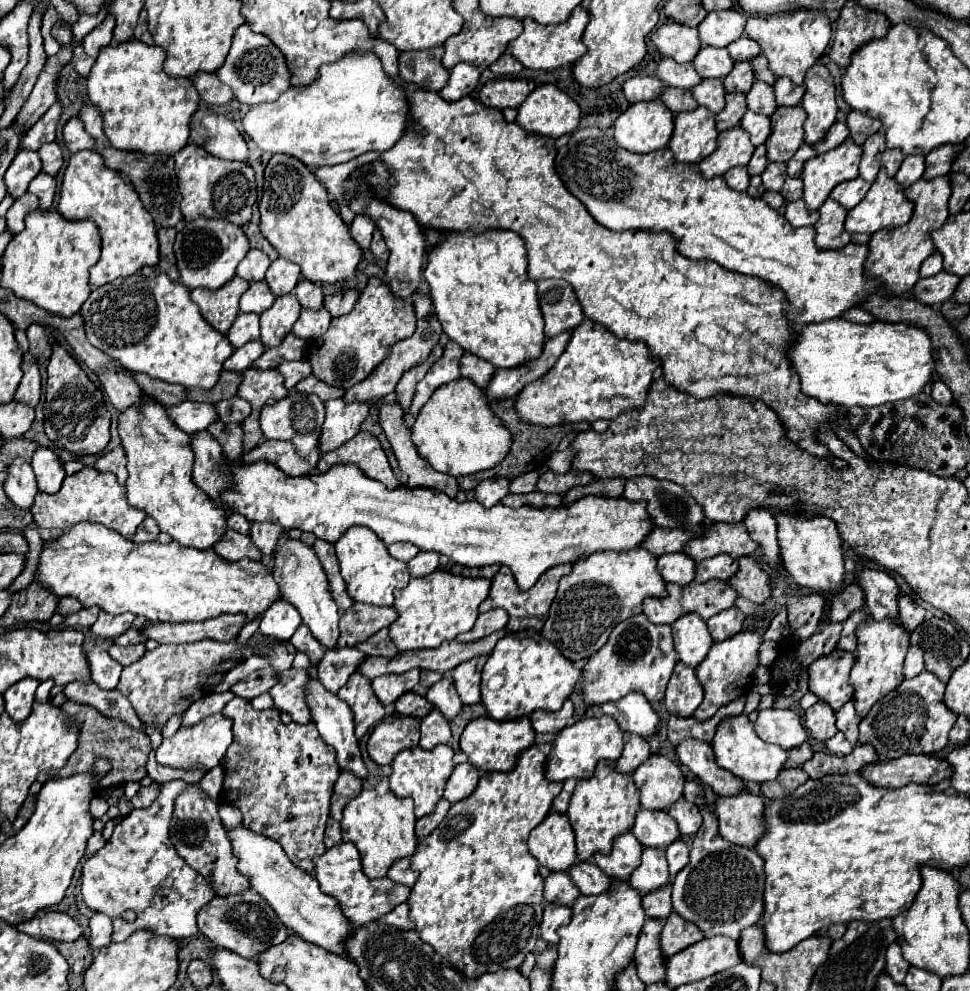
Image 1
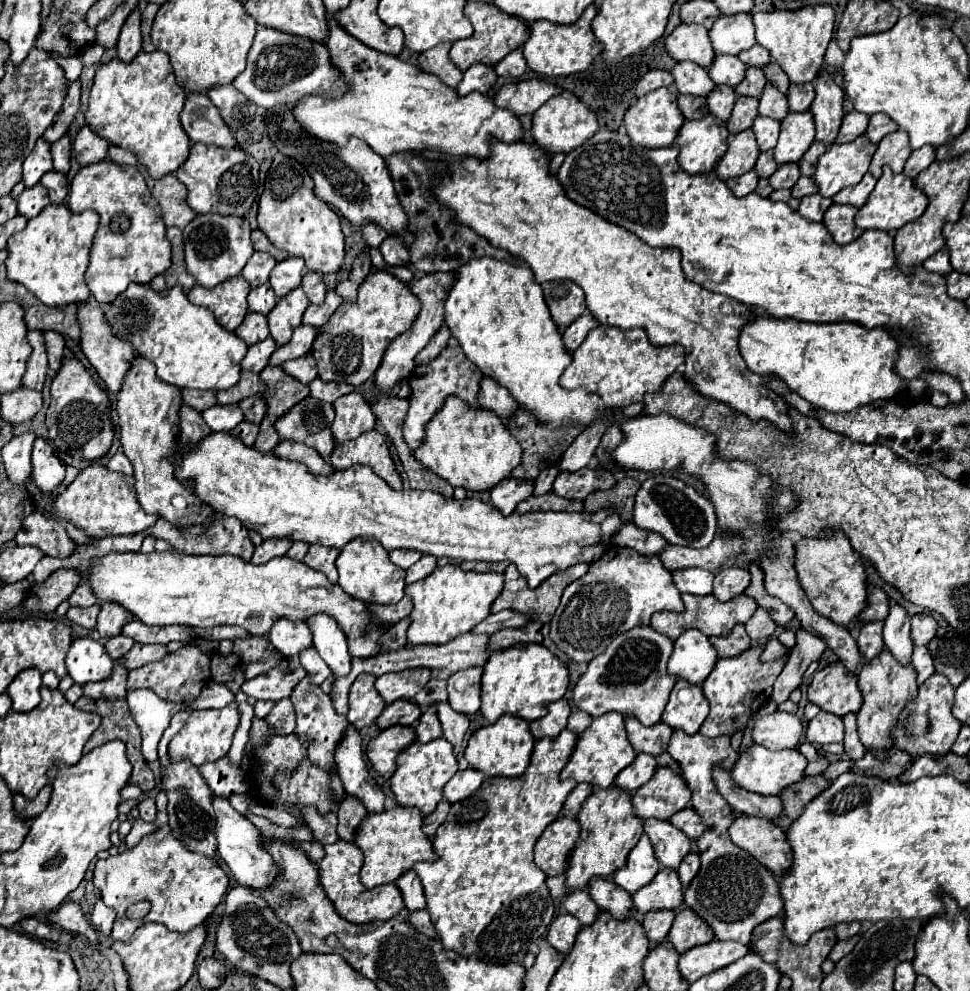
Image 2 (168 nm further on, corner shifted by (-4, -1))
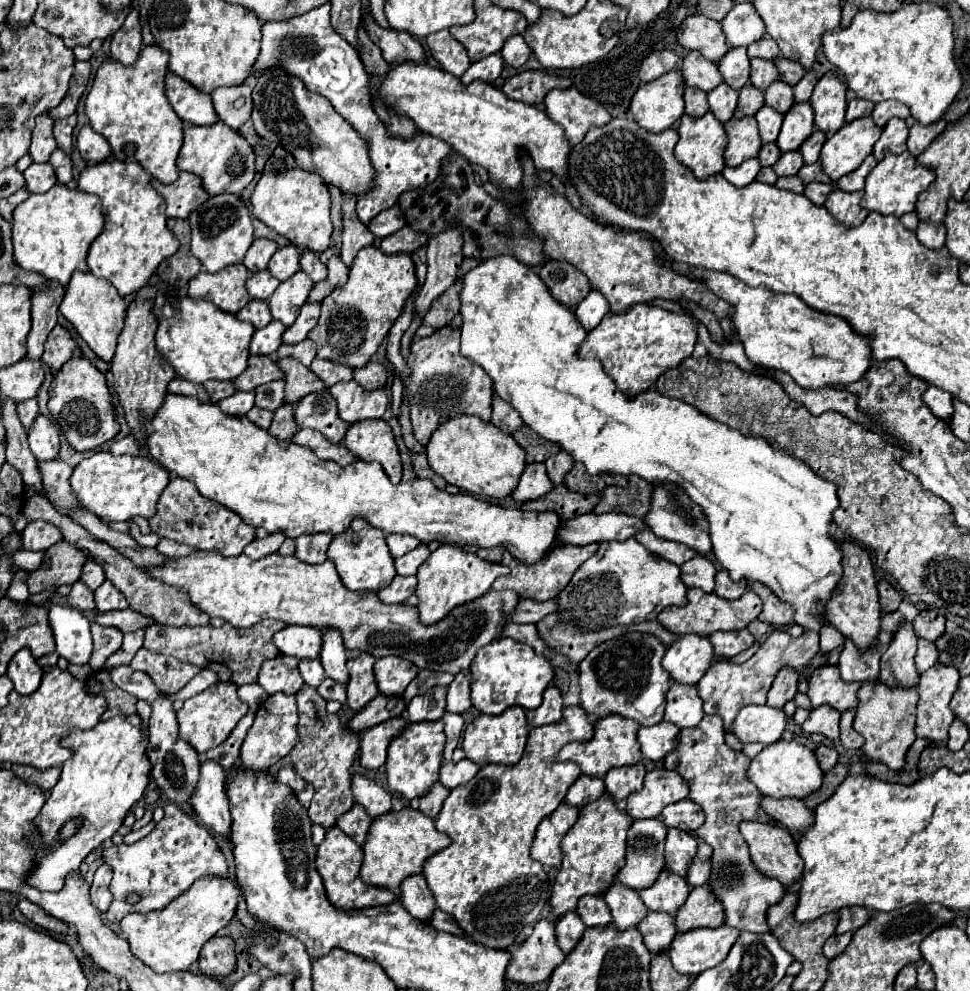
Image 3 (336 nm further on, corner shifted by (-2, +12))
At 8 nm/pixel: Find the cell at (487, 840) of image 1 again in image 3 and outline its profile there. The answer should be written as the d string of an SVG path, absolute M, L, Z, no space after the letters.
M566 706L562 710L560 722L530 730L524 756L518 764L486 764L478 770L472 782L456 786L444 800L436 828L440 832L446 832L452 838L452 844L426 860L424 876L428 888L434 894L436 906L452 914L474 942L496 950L508 948L524 926L536 924L540 912L548 904L550 882L540 862L530 858L530 844L534 840L538 824L546 816L550 816L560 806L560 802L564 802L568 788L580 776L580 768L574 762L558 762L556 756L560 748L568 742L586 742L592 736L594 724L590 722L588 714L580 706Z

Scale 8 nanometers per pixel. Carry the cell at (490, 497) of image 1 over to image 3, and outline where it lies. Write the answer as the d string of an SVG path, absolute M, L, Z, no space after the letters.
M528 464L520 484L516 486L516 490L512 492L512 498L516 502L528 502L528 500L538 500L544 494L548 494L554 488L554 484L550 482L544 464Z

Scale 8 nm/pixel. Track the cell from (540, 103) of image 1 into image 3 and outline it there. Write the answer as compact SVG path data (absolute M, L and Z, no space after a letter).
M574 86L566 90L552 90L544 104L548 116L566 130L566 138L572 146L582 142L592 126L600 128L612 120L602 104L580 94Z

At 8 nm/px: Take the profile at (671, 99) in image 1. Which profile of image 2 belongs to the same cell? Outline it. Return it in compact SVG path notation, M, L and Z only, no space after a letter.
M678 95L678 107L686 119L700 119L708 113L708 105L704 97L694 95Z

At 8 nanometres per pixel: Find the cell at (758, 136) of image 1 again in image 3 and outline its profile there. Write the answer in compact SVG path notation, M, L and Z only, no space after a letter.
M764 106L756 112L756 120L758 120L758 128L760 128L760 136L762 136L762 142L768 144L768 142L774 142L778 138L778 132L780 132L780 126L782 126L782 120L784 120L784 114Z

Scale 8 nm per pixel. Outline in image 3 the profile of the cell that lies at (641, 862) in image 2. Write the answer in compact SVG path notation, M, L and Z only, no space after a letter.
M660 818L634 820L626 840L626 866L616 876L632 890L650 888L664 870L664 842L668 828Z

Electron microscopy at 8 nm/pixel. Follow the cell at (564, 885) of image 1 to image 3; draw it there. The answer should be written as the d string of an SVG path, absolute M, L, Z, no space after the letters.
M584 896L584 898L578 902L576 912L578 912L578 916L582 918L582 922L584 922L588 928L612 924L612 914L610 914L604 898Z

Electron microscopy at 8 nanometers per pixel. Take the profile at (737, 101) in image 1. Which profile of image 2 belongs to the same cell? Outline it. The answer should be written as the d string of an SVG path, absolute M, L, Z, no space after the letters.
M738 97L736 105L732 109L732 115L728 119L728 131L730 133L740 133L744 129L752 127L754 117L758 115L758 99L754 97Z

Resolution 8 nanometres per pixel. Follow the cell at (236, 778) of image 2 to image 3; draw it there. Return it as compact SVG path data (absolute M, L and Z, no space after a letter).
M248 710L246 716L230 732L230 736L220 746L208 750L204 754L204 758L214 760L214 762L220 762L220 766L224 766L224 770L228 770L234 764L234 760L240 756L240 746L242 746L242 742L246 738L246 732L250 730L250 726L254 722L254 716L256 716L256 710Z

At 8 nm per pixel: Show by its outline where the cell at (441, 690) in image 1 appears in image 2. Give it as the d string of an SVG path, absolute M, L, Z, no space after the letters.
M448 701L436 703L436 709L438 709L438 719L442 723L444 737L452 745L460 745L462 739L464 739L464 733L468 729L468 715L462 715L462 713L454 711Z

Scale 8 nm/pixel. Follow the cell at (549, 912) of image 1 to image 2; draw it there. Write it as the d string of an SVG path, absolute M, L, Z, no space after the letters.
M560 913L554 917L550 929L548 929L548 943L558 949L560 953L568 953L574 945L576 933L580 931L580 923L578 919L574 919L574 915L568 913Z

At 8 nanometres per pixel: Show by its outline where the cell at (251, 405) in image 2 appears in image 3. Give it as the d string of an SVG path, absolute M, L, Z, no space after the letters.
M276 380L256 388L256 406L274 412L280 404L284 404L284 380Z

